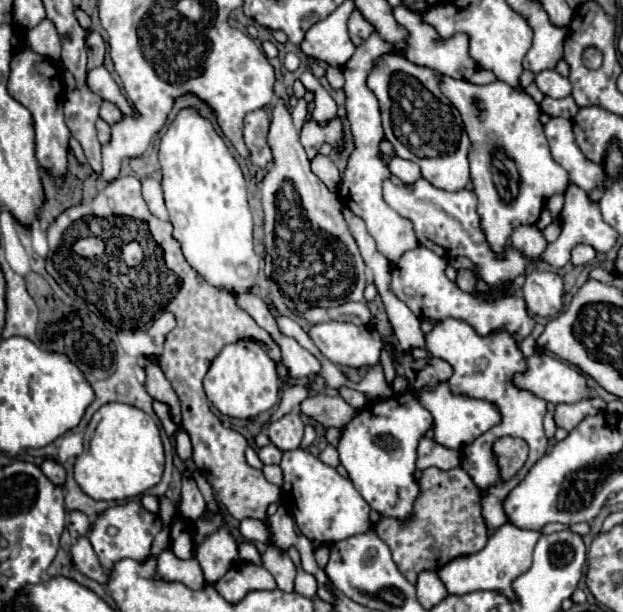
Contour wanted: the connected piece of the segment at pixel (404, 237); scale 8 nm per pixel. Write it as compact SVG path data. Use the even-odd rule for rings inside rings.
M373 33L363 45L359 45L355 49L353 57L343 67L343 75L345 75L343 91L347 95L347 115L351 121L351 131L355 135L355 151L347 163L343 181L339 185L339 197L343 199L343 205L347 205L355 215L359 215L365 221L367 231L377 241L377 249L391 263L397 263L405 251L419 247L419 243L417 243L417 237L413 235L413 223L409 223L409 219L397 215L383 201L383 195L381 195L381 183L391 177L391 171L377 157L379 143L383 139L383 127L381 127L381 117L379 117L379 103L373 93L367 93L365 79L367 79L369 71L373 69L373 59L383 53L393 53L393 45L383 41L377 33Z

